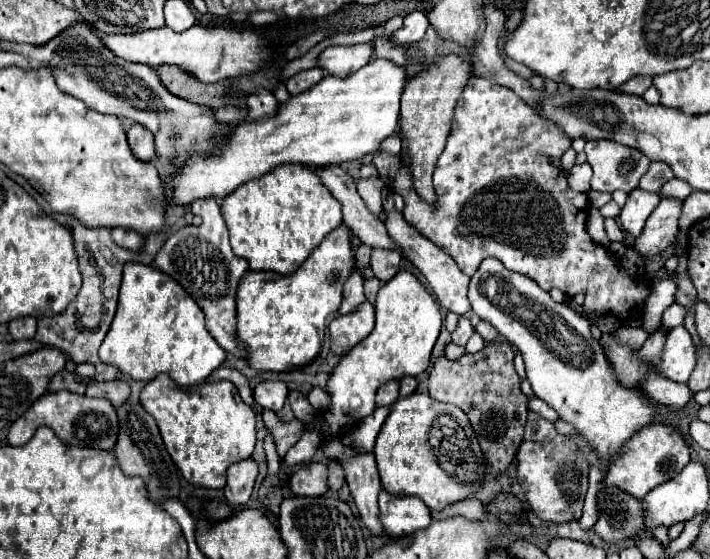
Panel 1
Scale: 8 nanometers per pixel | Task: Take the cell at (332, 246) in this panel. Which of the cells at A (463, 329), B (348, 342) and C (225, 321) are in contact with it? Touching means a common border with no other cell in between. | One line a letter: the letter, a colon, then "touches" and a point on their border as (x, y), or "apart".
A: apart
B: touches (330, 318)
C: touches (236, 315)

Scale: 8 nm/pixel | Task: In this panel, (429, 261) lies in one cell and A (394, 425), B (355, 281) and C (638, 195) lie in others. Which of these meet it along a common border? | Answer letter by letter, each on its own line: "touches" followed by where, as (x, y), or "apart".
A: apart
B: apart
C: apart

